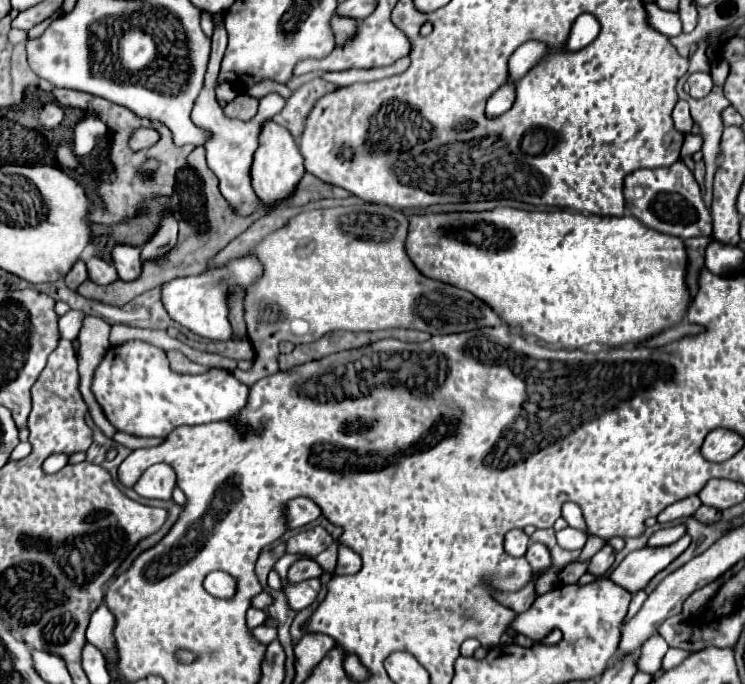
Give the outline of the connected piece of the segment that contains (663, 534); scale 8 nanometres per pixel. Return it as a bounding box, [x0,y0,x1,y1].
[648,525,686,547]

